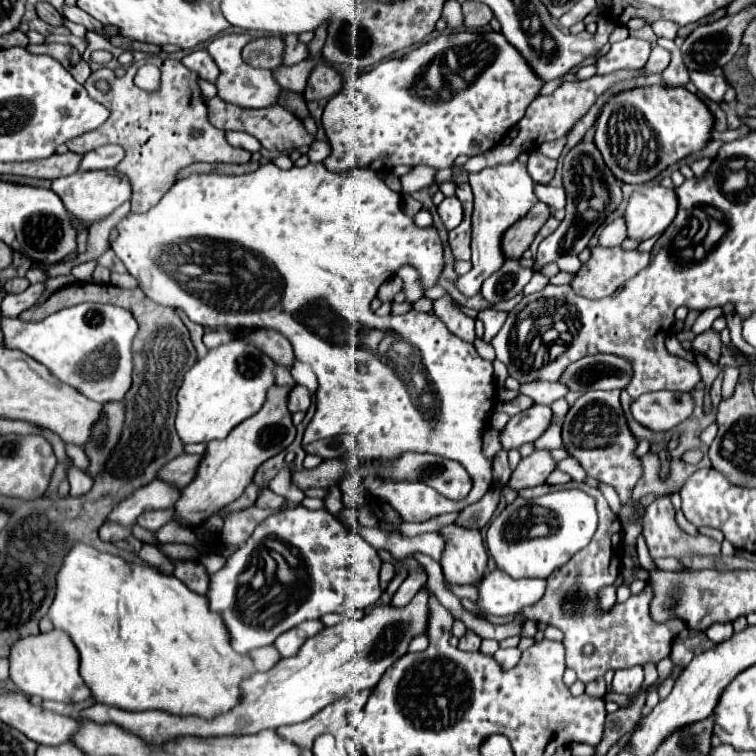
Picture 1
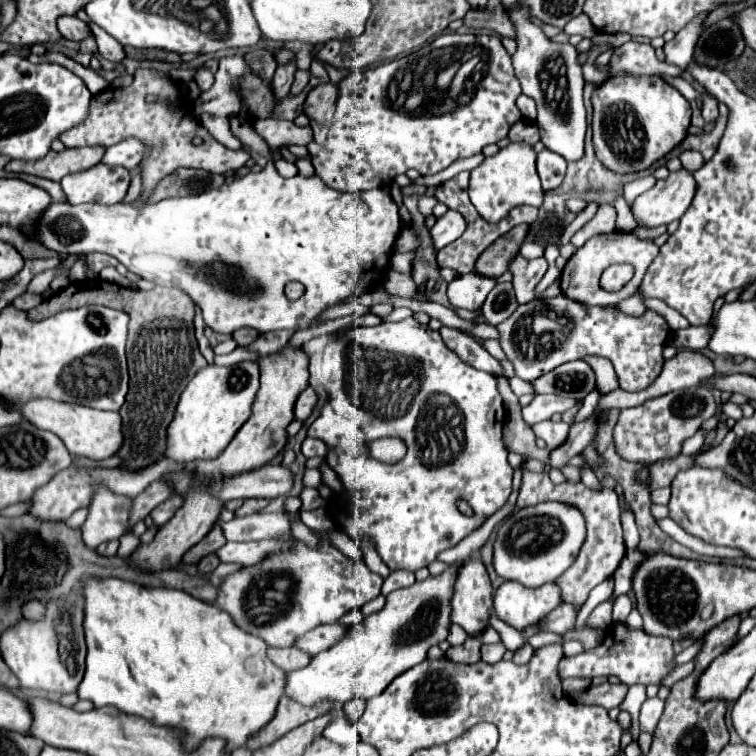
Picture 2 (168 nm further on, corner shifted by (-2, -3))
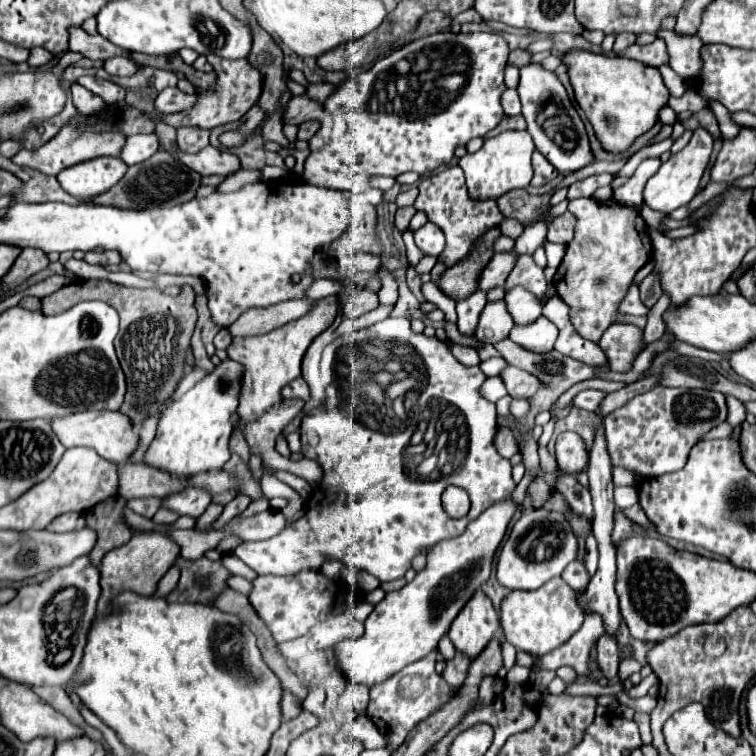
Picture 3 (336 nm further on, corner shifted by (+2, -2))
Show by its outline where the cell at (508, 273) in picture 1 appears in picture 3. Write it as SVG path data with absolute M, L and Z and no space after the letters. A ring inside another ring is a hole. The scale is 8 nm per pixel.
M502 301L488 303L480 315L476 339L482 343L494 345L494 343L506 339L512 327L514 327L514 321L510 321L510 315L506 315L504 303Z

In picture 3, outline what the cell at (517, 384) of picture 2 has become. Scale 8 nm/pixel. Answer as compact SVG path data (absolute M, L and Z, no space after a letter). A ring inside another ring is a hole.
M490 377L490 379L486 379L486 381L482 383L480 395L482 395L484 399L490 399L492 403L496 403L500 397L506 395L506 387L502 387L502 383L500 383L498 377Z

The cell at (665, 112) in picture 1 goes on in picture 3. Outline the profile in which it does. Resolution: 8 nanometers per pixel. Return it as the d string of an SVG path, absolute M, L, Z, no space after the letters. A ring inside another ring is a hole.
M568 49L562 57L562 65L568 67L576 103L592 123L602 147L608 151L626 151L636 137L646 133L658 121L658 111L666 105L668 89L660 71L646 67L644 63L614 55L608 57L592 51Z

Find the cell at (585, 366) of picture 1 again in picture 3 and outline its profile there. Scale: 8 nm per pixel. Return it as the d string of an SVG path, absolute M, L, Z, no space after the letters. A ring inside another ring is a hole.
M506 365L498 377L506 385L506 391L512 399L528 399L530 395L534 395L534 391L538 391L538 383L534 383L534 375L518 367Z

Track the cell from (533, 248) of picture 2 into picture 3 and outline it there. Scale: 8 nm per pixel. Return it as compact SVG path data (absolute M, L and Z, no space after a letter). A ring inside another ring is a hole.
M546 241L544 247L546 247L546 257L548 257L548 267L556 269L560 265L562 257L564 257L564 245L560 245L560 243L548 243Z

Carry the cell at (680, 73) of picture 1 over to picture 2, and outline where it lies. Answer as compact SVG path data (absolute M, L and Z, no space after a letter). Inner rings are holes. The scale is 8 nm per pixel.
M698 16L698 20L694 20L694 24L688 24L686 28L682 28L682 32L676 34L676 38L672 42L664 44L664 54L666 54L666 62L674 64L682 70L688 68L688 64L692 62L692 52L694 52L694 44L698 40L698 32L702 32L702 22L706 16Z

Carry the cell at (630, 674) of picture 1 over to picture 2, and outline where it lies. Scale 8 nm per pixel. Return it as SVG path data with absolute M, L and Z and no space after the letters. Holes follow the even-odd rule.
M604 682L600 686L590 686L580 698L578 702L584 702L584 704L598 704L598 706L604 706L604 708L618 708L624 698L626 698L626 692L628 692L628 686L626 684L610 684L610 682Z

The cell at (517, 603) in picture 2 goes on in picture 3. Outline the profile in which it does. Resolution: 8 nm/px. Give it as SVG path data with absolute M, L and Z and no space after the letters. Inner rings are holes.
M554 577L536 591L512 591L502 601L500 621L508 643L532 657L542 657L566 643L582 627L584 613L576 603L576 591L562 577Z

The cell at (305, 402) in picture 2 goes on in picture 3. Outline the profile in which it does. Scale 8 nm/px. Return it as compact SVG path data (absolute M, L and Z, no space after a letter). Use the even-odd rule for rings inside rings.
M302 377L294 379L292 383L288 383L284 389L282 389L282 397L286 399L294 399L294 397L300 397L300 399L308 399L308 385Z

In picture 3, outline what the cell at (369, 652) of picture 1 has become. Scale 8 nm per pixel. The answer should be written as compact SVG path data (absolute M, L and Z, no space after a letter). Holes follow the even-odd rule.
M512 497L496 501L478 519L474 519L462 535L432 545L426 555L426 567L402 589L386 593L386 597L376 605L364 623L366 633L360 639L336 645L336 665L354 683L372 687L438 647L438 641L446 635L460 609L490 579L494 553L500 547L516 509L518 503Z

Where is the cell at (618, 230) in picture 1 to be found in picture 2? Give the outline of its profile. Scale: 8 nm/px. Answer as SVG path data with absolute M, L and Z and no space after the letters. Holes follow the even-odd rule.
M618 196L618 198L614 200L614 208L616 208L616 212L618 212L616 230L618 230L618 232L632 232L632 230L636 228L636 224L634 224L634 216L632 216L630 206L626 204L624 196Z

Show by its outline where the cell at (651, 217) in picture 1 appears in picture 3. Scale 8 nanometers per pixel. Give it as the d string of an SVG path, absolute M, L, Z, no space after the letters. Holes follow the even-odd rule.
M696 129L690 143L678 151L678 153L672 153L670 159L666 163L662 163L662 167L656 171L656 175L652 175L644 187L644 201L656 209L656 211L666 211L666 213L672 213L674 209L690 203L694 199L694 195L698 193L698 185L700 185L700 179L710 163L710 155L712 155L712 145L714 145L714 139L712 135L706 131L706 129Z

